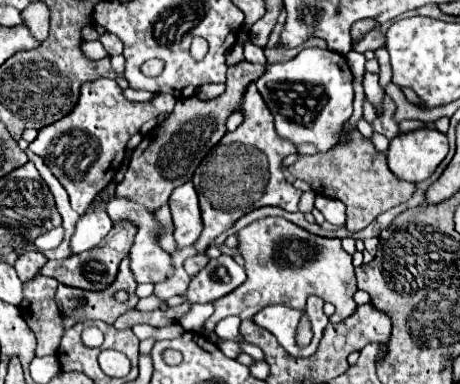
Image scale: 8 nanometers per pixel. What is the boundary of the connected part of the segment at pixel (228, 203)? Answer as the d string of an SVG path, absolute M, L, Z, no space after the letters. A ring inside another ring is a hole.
M254 83L246 87L240 111L244 115L244 121L236 127L236 131L226 133L220 139L222 147L228 149L220 149L218 143L204 157L204 161L198 165L192 177L192 183L200 197L200 211L204 223L204 229L198 241L194 243L194 249L198 253L204 253L222 231L232 227L238 217L250 213L252 209L276 205L286 211L298 211L298 199L302 191L294 189L282 175L282 159L290 153L296 153L296 147L276 135L272 113L268 111Z

